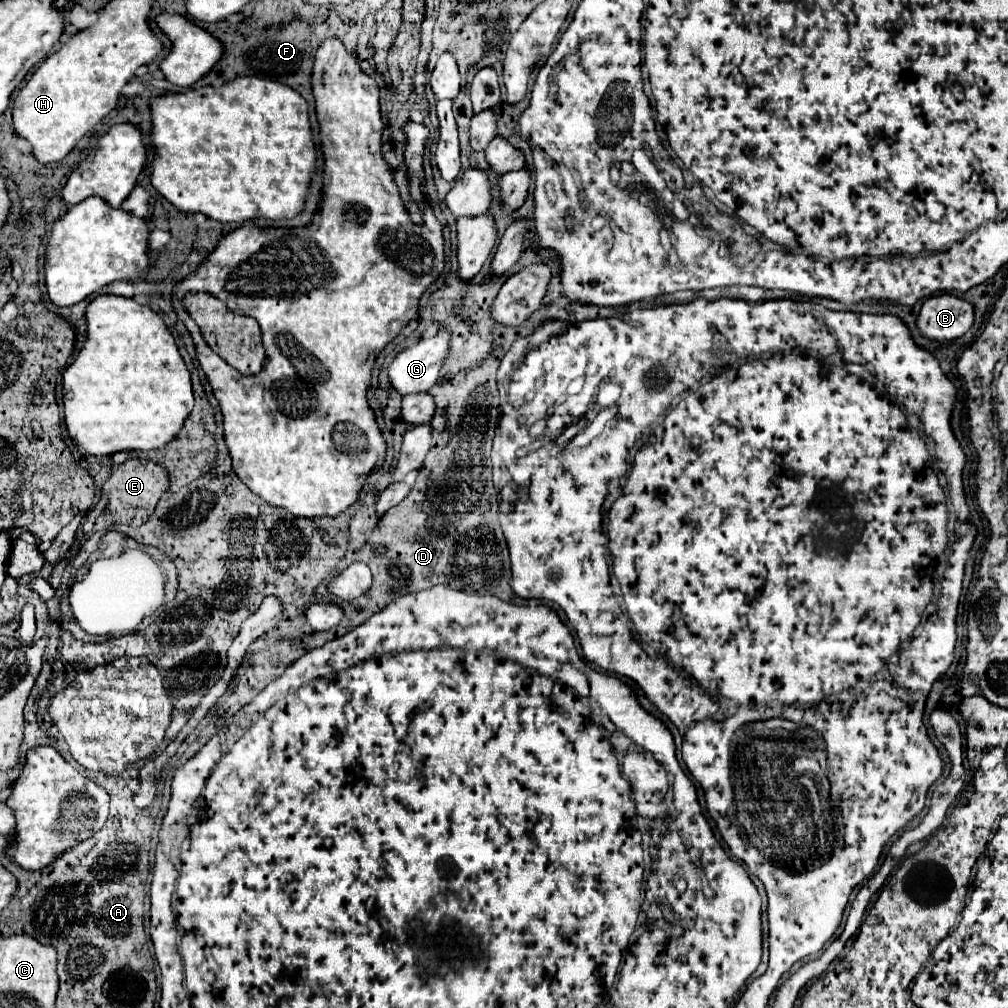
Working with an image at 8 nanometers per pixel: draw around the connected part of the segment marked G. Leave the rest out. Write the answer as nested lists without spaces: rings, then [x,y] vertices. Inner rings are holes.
[[[441,327],[433,337],[419,339],[401,351],[389,365],[389,381],[401,393],[427,391],[437,383],[439,371],[451,351],[451,331]]]

